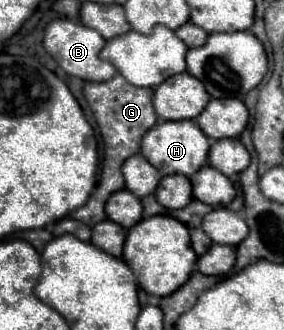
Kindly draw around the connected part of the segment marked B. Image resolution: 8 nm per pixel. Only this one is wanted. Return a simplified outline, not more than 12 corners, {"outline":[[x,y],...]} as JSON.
{"outline":[[70,19],[46,27],[44,49],[74,77],[102,83],[106,39]]}

